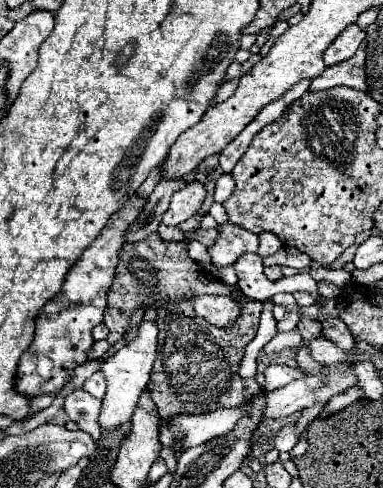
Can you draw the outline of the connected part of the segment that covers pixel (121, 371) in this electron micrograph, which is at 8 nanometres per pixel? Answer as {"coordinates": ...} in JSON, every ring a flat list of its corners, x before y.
{"coordinates":[[142,321,134,341,130,341,114,357,110,357,108,361,102,363,102,373,106,375,108,389,102,399,102,413,98,417,98,423,104,431,116,429,130,421,134,407,140,399,140,393,150,383,150,373,152,373,152,365,154,365,154,357,156,357,156,337,158,337,158,325,152,321]]}

